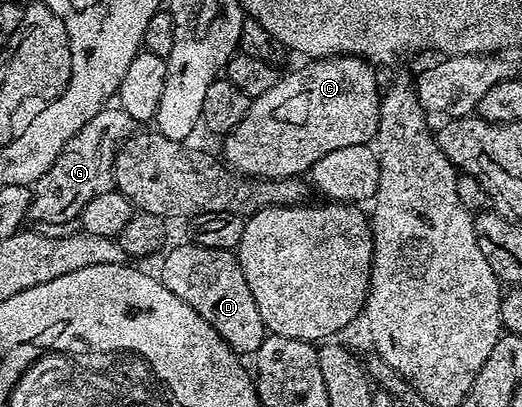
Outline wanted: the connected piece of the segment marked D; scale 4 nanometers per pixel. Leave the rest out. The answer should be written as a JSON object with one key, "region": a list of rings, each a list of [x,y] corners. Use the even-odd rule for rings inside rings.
{"region":[[[188,241],[182,242],[182,247],[177,247],[161,263],[159,278],[175,297],[179,297],[182,303],[191,305],[211,329],[223,342],[227,344],[238,356],[257,352],[261,348],[267,334],[263,317],[259,317],[259,305],[255,305],[255,297],[251,297],[251,289],[247,286],[247,277],[243,277],[240,258],[232,251],[220,251],[219,249],[207,249],[196,246]]]}

